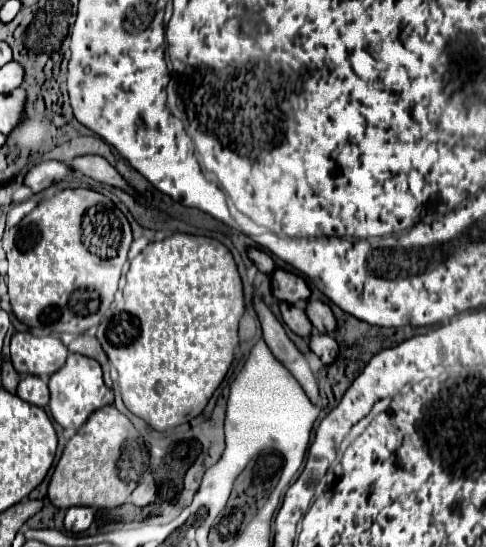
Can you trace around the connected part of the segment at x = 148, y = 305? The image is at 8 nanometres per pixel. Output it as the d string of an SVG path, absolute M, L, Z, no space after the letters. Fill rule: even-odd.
M176 232L170 235L170 237L162 239L162 241L150 243L142 253L138 253L130 261L130 271L128 271L128 279L126 279L124 291L122 291L122 299L112 307L112 311L106 311L102 315L102 321L100 321L98 333L96 333L96 337L98 337L100 345L102 345L102 349L106 351L110 363L118 371L118 387L120 387L120 395L122 395L122 401L124 401L126 409L132 411L136 417L144 419L156 431L172 429L172 427L182 425L182 423L190 421L192 417L200 415L204 411L208 399L212 397L212 393L216 391L216 387L220 385L220 381L224 379L224 375L230 369L230 363L234 359L234 349L238 345L238 321L240 321L242 313L244 313L242 281L240 281L236 263L232 259L232 253L220 241L206 236Z

